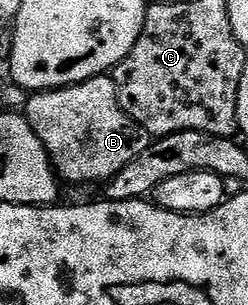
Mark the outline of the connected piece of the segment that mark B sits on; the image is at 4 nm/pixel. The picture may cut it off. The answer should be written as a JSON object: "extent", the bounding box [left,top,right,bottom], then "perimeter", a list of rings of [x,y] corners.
{"extent":[26,74,153,184],"perimeter":[[[107,74],[96,75],[84,83],[75,83],[72,87],[59,87],[56,91],[42,91],[31,96],[26,110],[28,123],[38,133],[42,145],[52,162],[52,168],[65,184],[68,183],[101,183],[107,184],[130,161],[134,161],[153,143],[153,136],[149,135],[138,121],[134,121],[122,109],[118,101],[116,83]]]}

